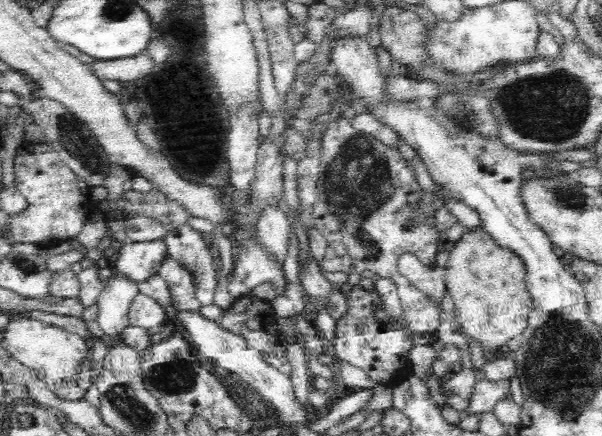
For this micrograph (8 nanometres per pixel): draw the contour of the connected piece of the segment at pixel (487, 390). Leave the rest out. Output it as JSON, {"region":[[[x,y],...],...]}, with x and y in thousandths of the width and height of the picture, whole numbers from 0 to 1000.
{"region":[[[806,867],[796,872],[784,892],[776,950],[797,945],[819,945],[824,924],[847,897],[847,869],[824,881]]]}

